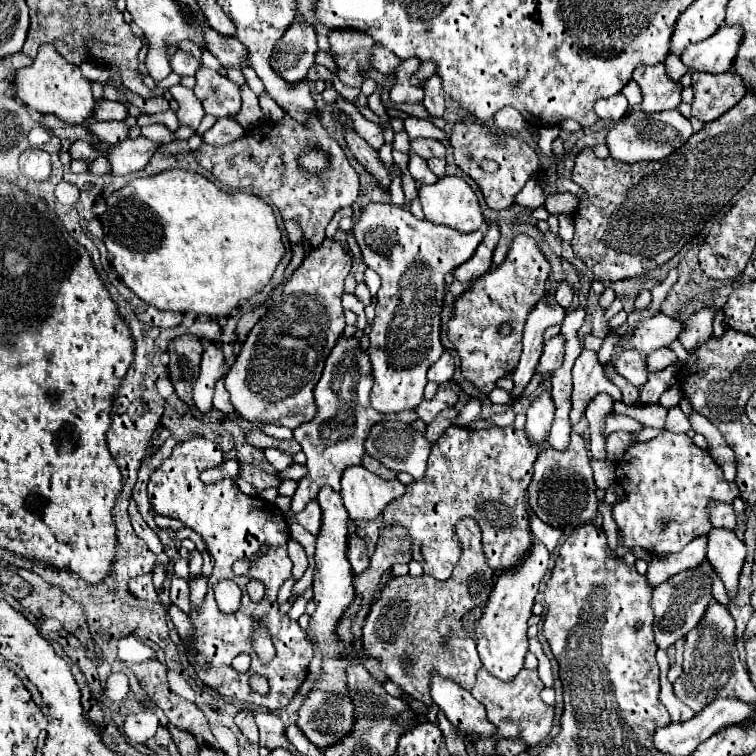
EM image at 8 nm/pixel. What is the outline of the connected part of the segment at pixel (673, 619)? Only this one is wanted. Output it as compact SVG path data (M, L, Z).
M692 569L672 575L660 587L654 587L652 611L654 611L656 645L660 649L668 649L680 637L684 637L692 627L696 627L696 623L700 623L700 615L704 615L704 611L708 607L708 599L712 599L710 581L706 581L706 577L700 571L692 571Z

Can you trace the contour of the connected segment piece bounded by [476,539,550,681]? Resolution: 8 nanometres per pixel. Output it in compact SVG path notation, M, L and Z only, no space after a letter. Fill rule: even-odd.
M534 539L534 545L528 557L520 565L504 571L498 577L496 587L478 623L478 629L476 629L478 647L476 649L478 649L480 661L492 675L500 677L502 681L512 681L518 675L518 671L524 667L524 657L528 653L528 637L526 637L528 617L532 615L532 605L538 593L538 585L548 571L548 559L550 555L546 547Z

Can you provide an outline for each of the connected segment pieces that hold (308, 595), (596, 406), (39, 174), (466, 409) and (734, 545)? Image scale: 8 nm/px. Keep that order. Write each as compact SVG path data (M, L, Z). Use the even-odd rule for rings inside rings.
M306 589L298 599L294 599L294 603L292 603L292 607L290 607L290 611L288 611L288 615L292 617L292 619L298 619L302 613L304 613L304 609L306 609L306 603L312 599L312 589Z
M599 393L588 404L585 417L589 423L590 454L594 459L606 459L604 417L613 410L614 400L605 393Z
M26 149L20 155L20 173L26 175L28 179L34 181L42 181L46 177L50 177L50 155L42 149Z
M470 399L460 411L458 411L458 417L456 417L456 421L454 421L454 425L462 425L462 427L468 427L470 425L470 421L474 421L474 419L478 419L478 415L480 415L480 411L482 411L482 403L478 401L478 399Z
M712 529L708 533L706 559L722 579L728 599L732 601L738 595L738 577L746 559L746 545L734 535L734 531Z

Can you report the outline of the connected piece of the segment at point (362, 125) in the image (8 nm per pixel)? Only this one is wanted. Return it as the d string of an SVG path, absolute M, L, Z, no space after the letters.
M338 99L338 109L350 115L350 119L352 119L352 127L358 131L358 135L360 135L362 139L366 139L366 143L368 143L370 147L374 147L374 149L380 151L382 141L384 141L382 127L378 127L376 123L366 121L366 119L360 115L360 111L358 111L352 103L346 103L346 101Z

